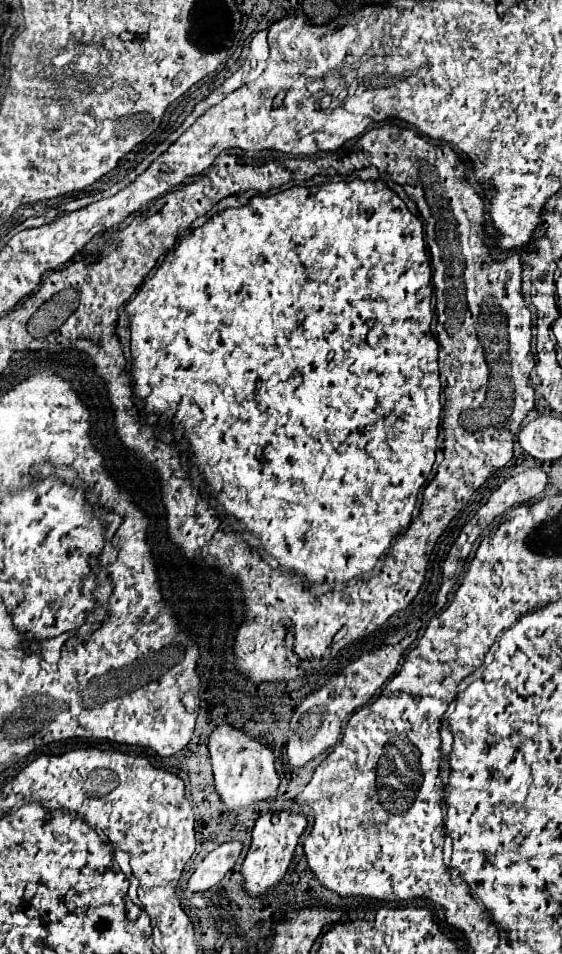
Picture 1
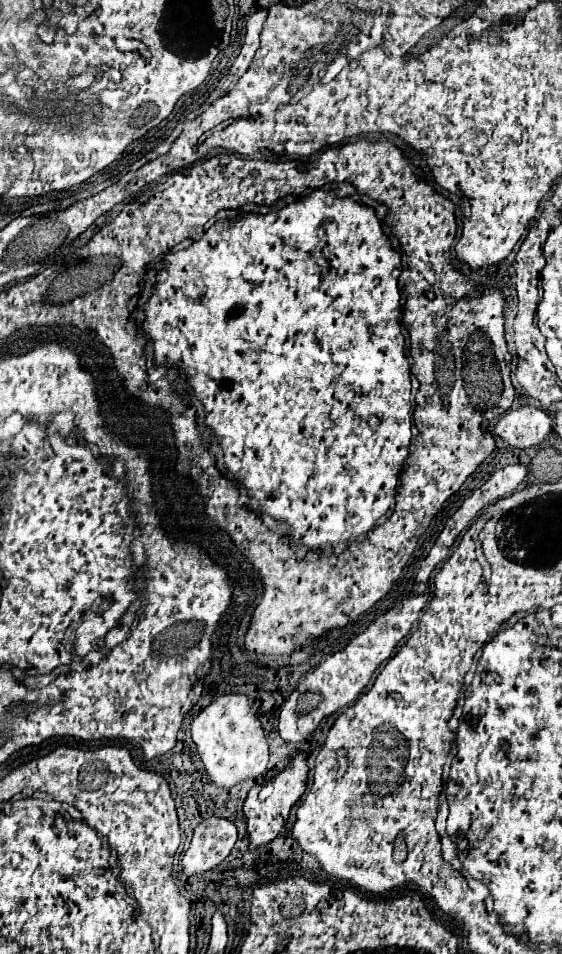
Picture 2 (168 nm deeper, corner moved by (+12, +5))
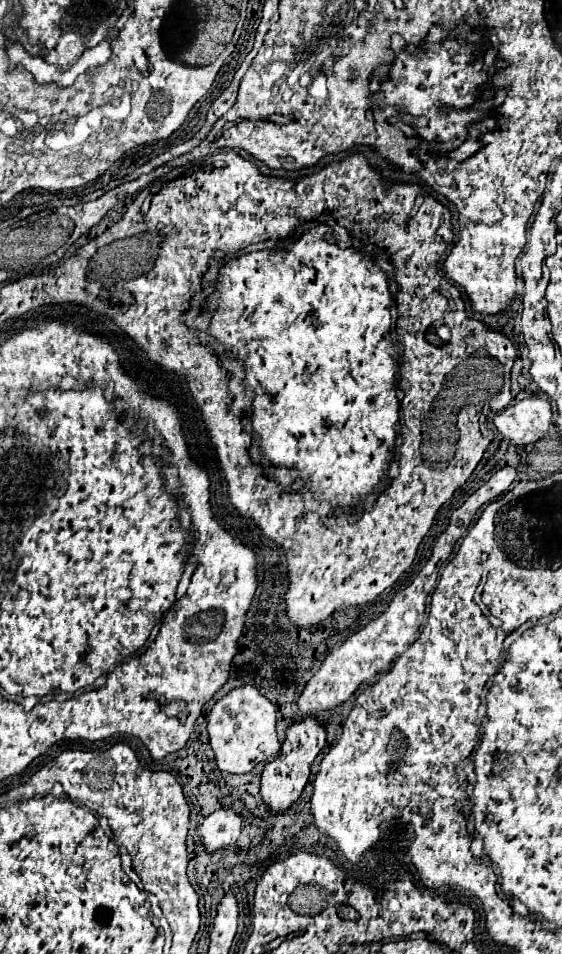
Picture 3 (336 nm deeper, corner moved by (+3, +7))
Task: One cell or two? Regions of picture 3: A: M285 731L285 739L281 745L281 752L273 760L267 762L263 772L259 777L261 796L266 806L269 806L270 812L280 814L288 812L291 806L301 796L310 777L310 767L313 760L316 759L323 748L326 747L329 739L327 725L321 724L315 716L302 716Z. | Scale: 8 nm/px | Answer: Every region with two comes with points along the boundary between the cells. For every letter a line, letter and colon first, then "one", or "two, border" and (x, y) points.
A: one

